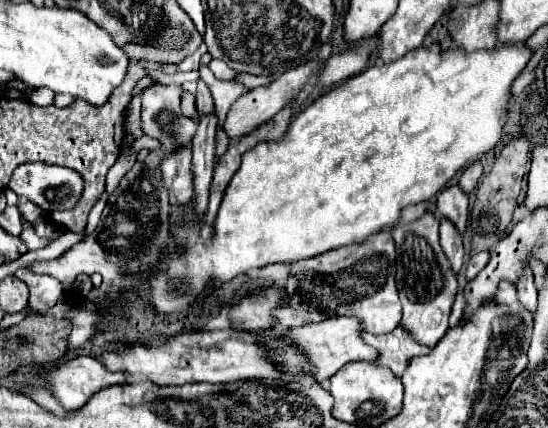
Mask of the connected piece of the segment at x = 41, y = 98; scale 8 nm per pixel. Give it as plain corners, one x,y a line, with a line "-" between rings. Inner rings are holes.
37,89
37,91
33,91
31,95
29,95
29,99
31,99
31,103
35,103
35,105
53,105
53,99
55,99
55,93
51,93
51,89

